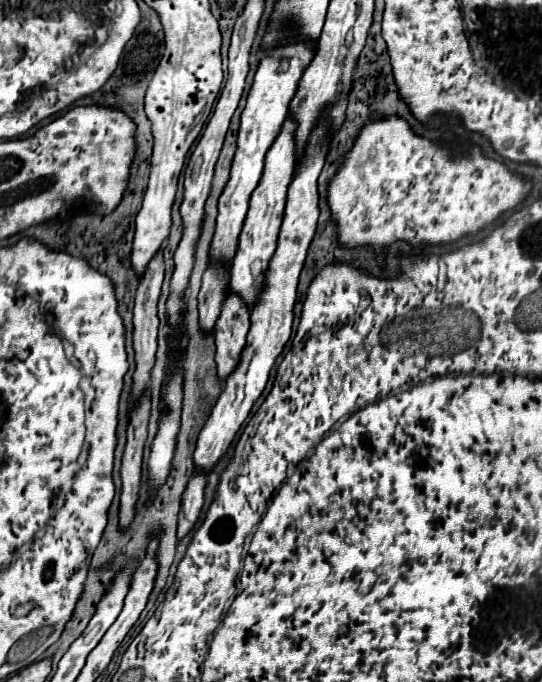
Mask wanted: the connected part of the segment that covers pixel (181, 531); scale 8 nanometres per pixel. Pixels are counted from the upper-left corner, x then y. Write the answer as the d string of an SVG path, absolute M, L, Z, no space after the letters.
M193 474L185 492L183 492L183 502L181 502L181 512L179 512L179 528L177 528L177 538L183 538L193 524L199 518L201 506L203 506L203 488L205 488L207 476Z

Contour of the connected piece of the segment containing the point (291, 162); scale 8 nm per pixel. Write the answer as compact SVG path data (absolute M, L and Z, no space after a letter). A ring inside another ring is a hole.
M287 116L279 136L275 138L273 146L267 152L263 176L261 176L255 192L251 194L243 232L239 234L239 248L235 252L235 260L233 260L233 268L231 268L231 290L239 292L239 296L243 296L243 300L249 306L255 304L257 294L261 292L263 272L267 270L271 254L275 252L275 246L277 246L277 234L279 234L279 226L281 226L281 218L283 218L287 186L289 186L289 182L293 178L293 170L295 170L295 128L299 128L299 124L295 124L295 120L291 120L291 116Z

